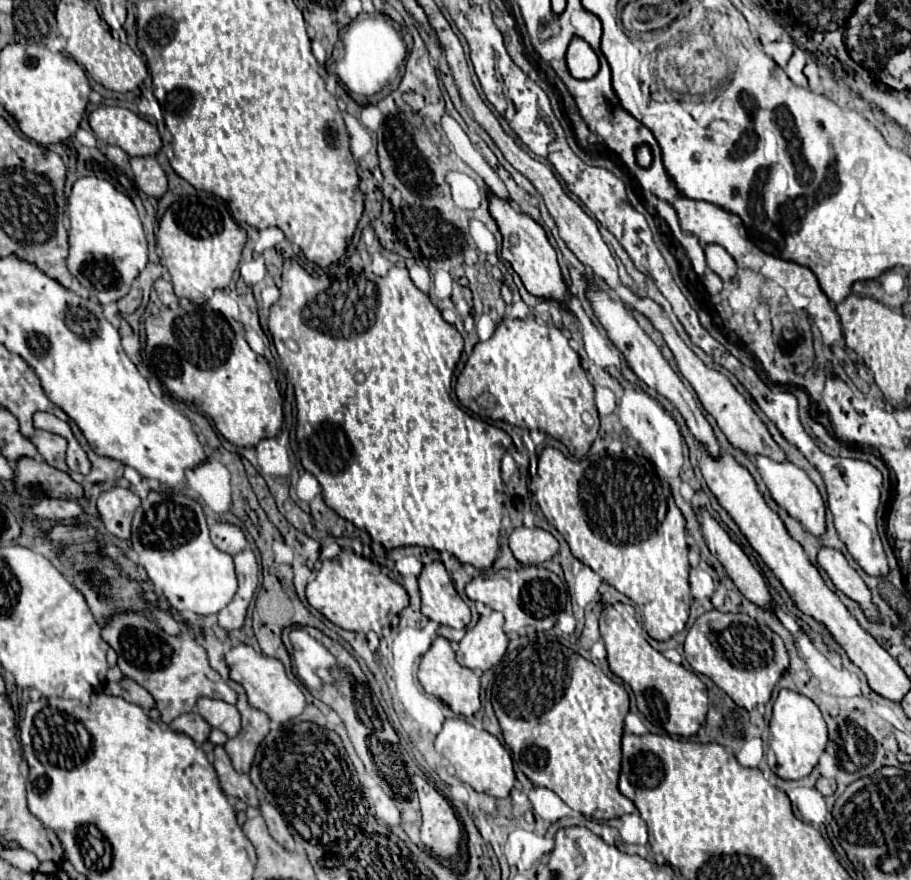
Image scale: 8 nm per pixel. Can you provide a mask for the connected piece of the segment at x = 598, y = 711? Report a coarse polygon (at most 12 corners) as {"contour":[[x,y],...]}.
{"contour":[[559,641],[491,697],[513,763],[589,819],[617,789],[629,695]]}

